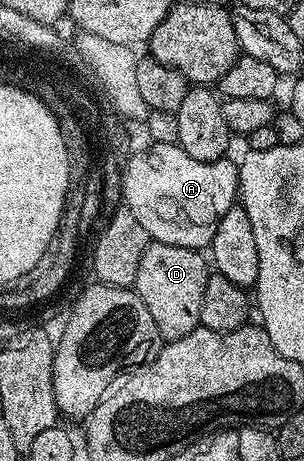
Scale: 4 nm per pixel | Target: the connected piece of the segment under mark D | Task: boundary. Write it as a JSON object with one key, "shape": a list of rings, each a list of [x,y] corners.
{"shape":[[[153,242],[146,248],[143,258],[139,258],[135,291],[147,306],[147,310],[151,310],[151,318],[162,341],[178,340],[198,331],[203,290],[211,275],[206,257],[204,260],[201,256],[204,255],[195,248],[167,246]]]}

